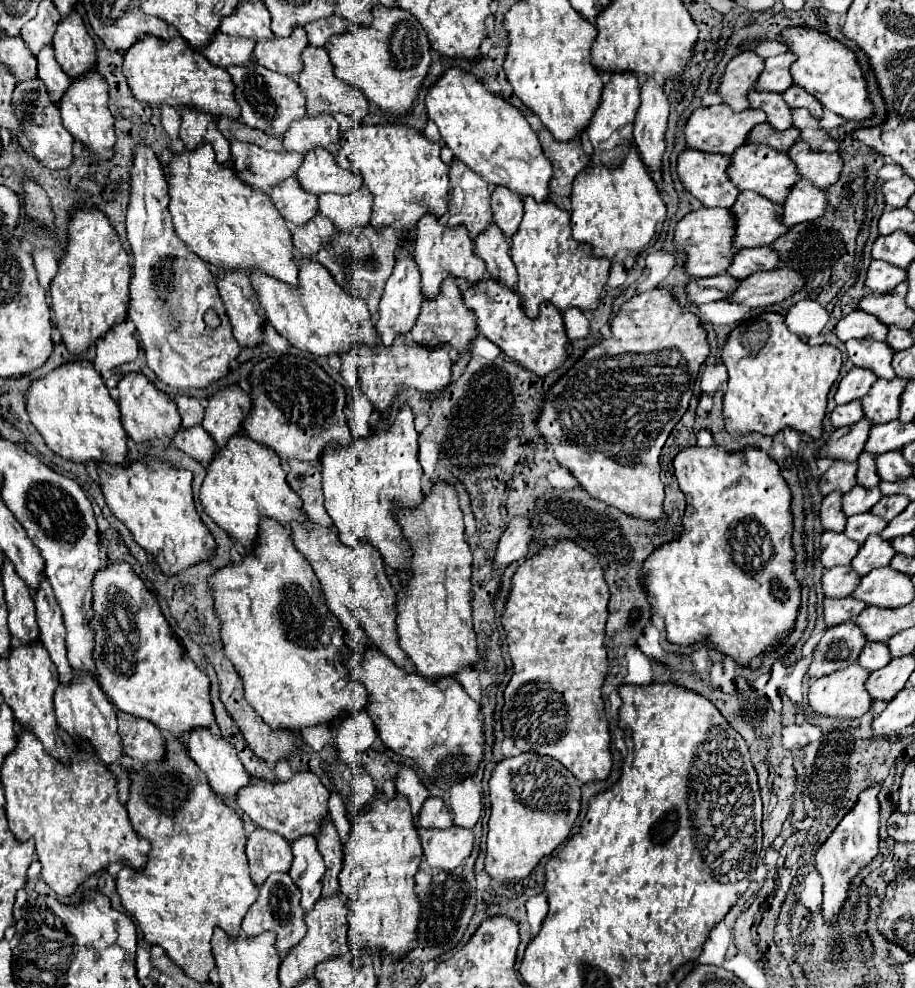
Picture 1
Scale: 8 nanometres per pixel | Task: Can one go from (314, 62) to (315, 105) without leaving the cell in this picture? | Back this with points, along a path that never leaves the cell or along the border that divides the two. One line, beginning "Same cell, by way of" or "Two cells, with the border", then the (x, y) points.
Same cell, by way of (312, 84)

